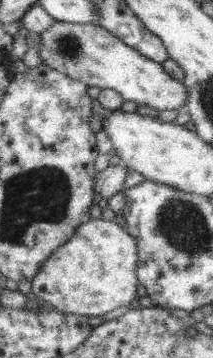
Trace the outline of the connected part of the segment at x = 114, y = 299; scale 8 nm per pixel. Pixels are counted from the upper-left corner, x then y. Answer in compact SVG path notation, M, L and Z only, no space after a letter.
M94 219L80 225L69 243L58 247L40 265L38 275L31 280L31 291L58 311L88 317L100 317L116 307L126 307L136 295L137 241L124 227L114 221Z

